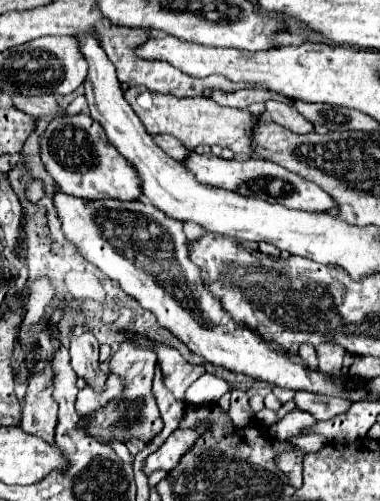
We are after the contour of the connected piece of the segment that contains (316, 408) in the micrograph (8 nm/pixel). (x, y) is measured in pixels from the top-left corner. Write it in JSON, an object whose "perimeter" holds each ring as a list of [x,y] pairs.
{"perimeter":[[[295,392],[295,402],[299,410],[313,414],[315,420],[329,420],[337,414],[347,412],[347,408],[351,406],[351,402],[343,398],[327,398],[311,392]]]}

